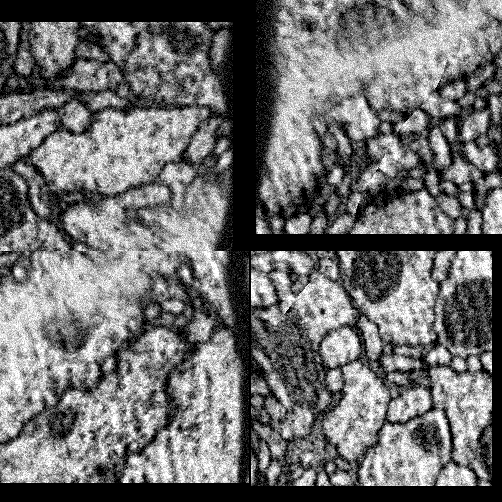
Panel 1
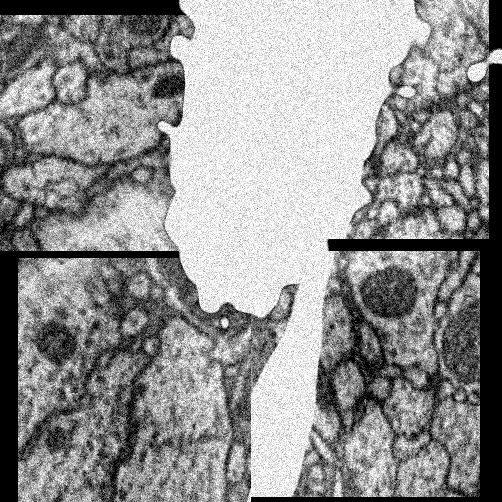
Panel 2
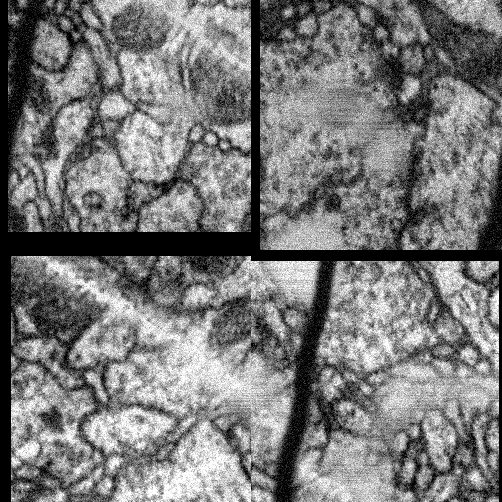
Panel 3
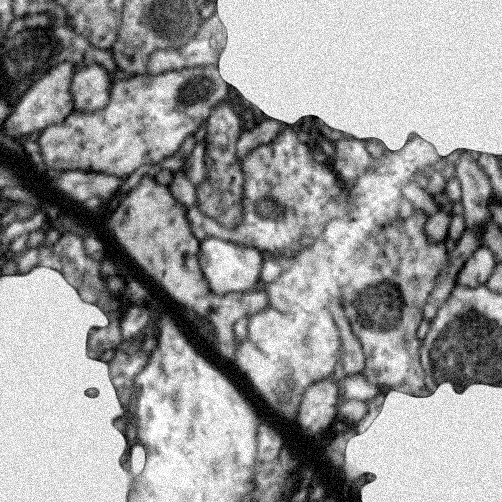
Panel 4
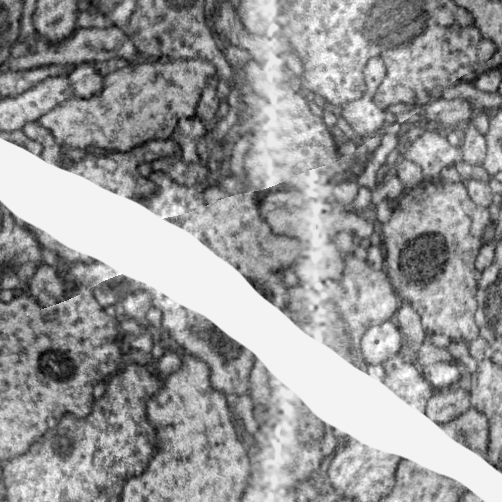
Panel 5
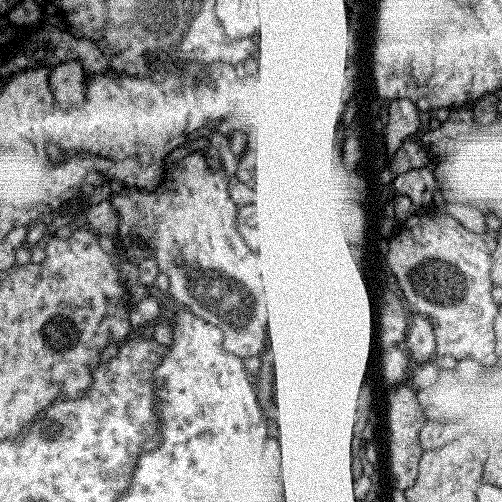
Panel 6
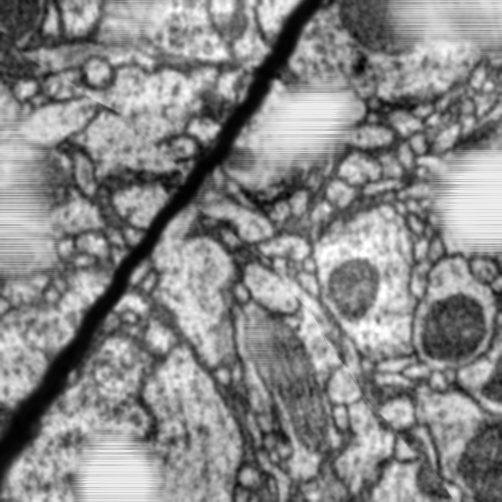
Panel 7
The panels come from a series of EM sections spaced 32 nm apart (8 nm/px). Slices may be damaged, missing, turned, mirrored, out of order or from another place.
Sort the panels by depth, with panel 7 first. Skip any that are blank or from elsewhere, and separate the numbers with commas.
7, 1, 5, 6, 2, 4, 3

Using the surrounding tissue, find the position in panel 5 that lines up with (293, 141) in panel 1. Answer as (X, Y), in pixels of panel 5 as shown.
(304, 137)

